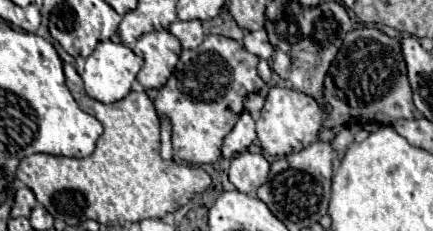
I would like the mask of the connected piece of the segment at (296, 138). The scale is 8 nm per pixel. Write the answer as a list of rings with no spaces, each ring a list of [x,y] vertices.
[[[270,87],[266,95],[266,103],[260,111],[260,117],[256,121],[256,133],[262,149],[270,155],[288,155],[294,151],[302,151],[310,143],[318,139],[318,133],[322,129],[322,123],[326,119],[326,113],[322,111],[320,103],[304,95],[296,89],[286,89],[286,87]]]

